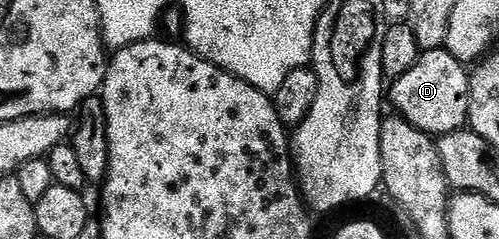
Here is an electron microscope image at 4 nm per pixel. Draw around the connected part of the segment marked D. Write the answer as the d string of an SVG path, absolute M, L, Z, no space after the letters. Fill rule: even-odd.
M446 49L423 51L417 65L390 84L390 106L392 103L402 119L426 135L438 137L462 131L471 118L471 77L465 64Z

